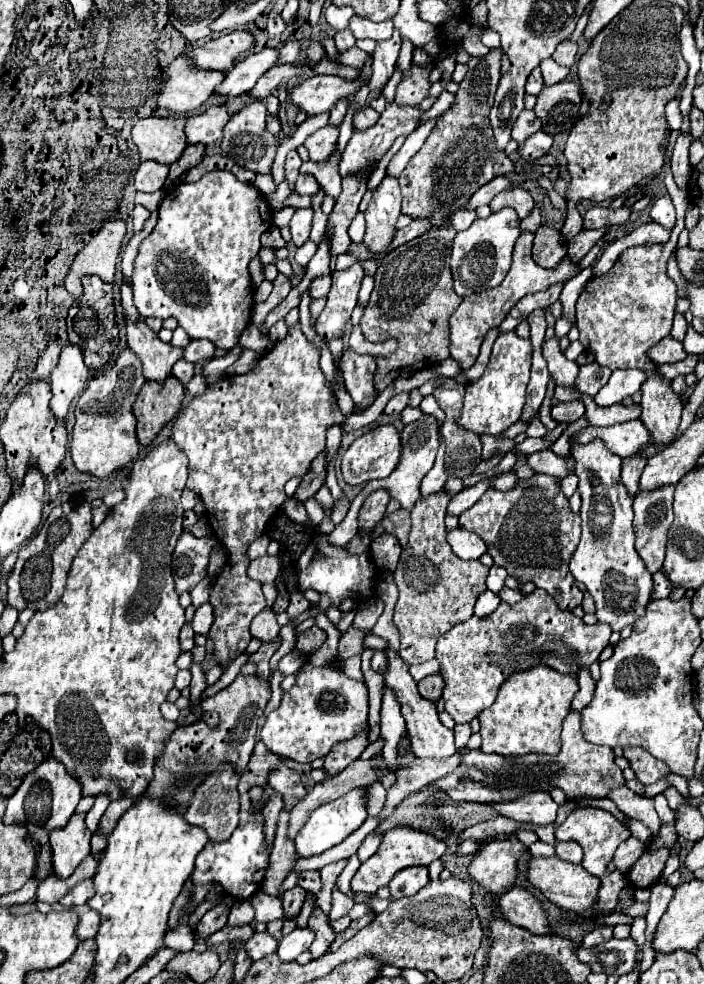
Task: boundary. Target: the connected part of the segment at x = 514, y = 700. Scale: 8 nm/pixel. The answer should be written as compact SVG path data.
M536 664L536 668L528 668L528 672L512 672L508 680L500 686L500 692L490 708L480 712L480 750L486 754L502 754L502 756L522 756L530 752L542 754L558 754L560 752L560 732L566 714L570 712L570 704L578 692L578 676L564 676L554 668L544 668L544 664Z

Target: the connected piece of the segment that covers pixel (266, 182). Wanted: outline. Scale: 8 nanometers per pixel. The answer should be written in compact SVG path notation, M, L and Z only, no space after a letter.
M256 174L256 179L254 181L254 186L268 198L270 194L274 194L276 192L276 182L274 182L274 178L272 178L272 175L262 175L262 174Z

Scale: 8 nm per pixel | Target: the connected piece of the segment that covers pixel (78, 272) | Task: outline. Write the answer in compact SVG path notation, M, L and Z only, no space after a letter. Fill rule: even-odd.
M110 220L104 228L88 242L88 246L74 258L72 270L66 276L66 290L74 296L82 296L82 276L98 276L104 282L114 282L116 258L126 234L122 220Z

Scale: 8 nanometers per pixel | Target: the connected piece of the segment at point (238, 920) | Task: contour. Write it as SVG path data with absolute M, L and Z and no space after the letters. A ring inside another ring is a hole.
M248 900L236 902L230 910L230 918L228 918L228 926L246 926L254 920L254 910L250 906Z

